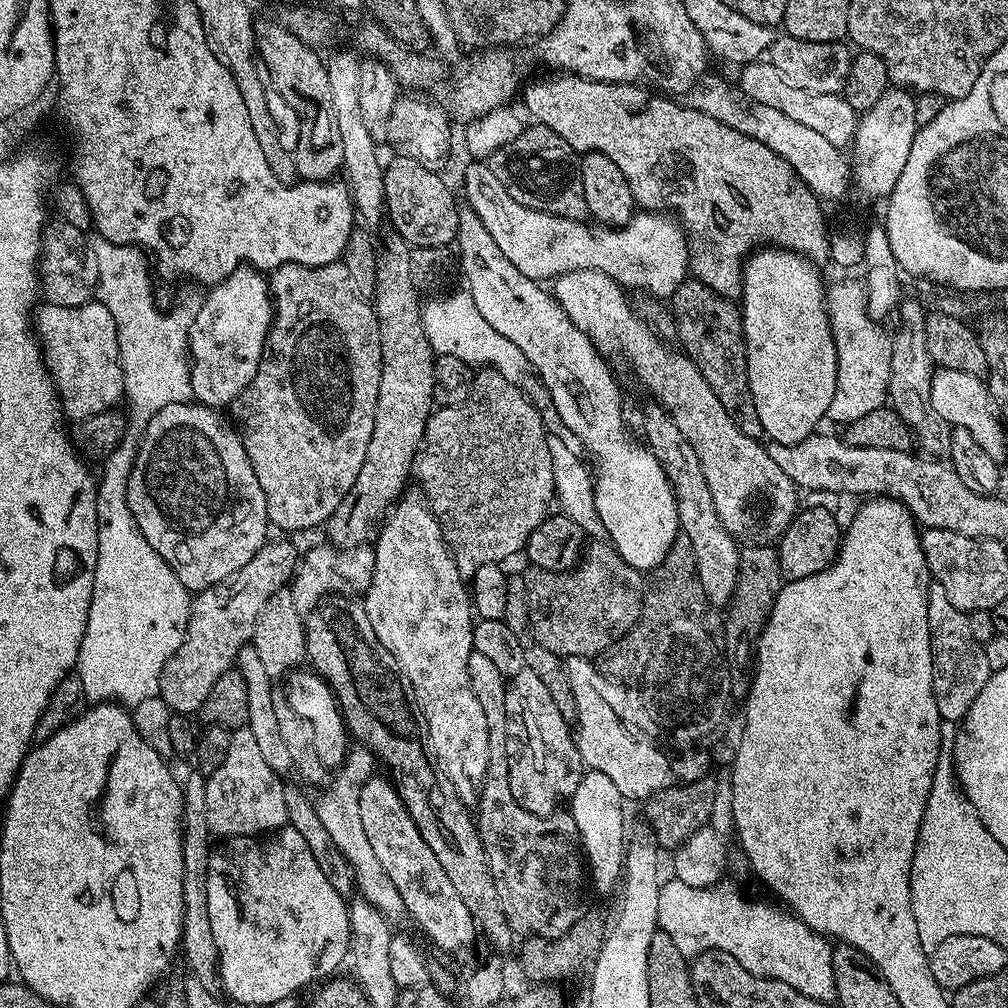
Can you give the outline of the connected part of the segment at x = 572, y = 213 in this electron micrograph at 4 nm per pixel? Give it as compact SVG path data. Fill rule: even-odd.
M533 123L525 127L524 132L514 138L514 142L502 146L502 150L489 156L486 163L492 169L494 178L506 186L506 194L510 194L514 202L522 202L522 206L571 220L589 219L586 198L582 198L577 153L565 140L558 138L554 130Z

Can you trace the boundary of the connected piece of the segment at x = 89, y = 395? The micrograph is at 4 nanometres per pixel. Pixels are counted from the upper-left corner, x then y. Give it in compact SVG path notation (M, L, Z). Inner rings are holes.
M99 302L80 306L41 303L34 312L34 331L44 354L44 365L56 383L65 417L85 420L99 412L111 412L124 396L124 375L118 350L118 330L110 310Z

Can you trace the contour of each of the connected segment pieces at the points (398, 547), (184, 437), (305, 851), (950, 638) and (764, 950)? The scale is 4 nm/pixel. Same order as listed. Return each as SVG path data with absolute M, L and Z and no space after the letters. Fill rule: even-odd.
M419 490L405 491L392 505L384 518L384 525L380 527L380 535L374 541L374 547L374 574L368 591L362 596L366 618L370 618L370 626L374 626L378 642L386 646L399 675L410 689L411 699L418 709L418 716L426 733L426 747L436 770L452 783L464 805L475 805L480 795L480 785L488 774L490 737L482 702L478 702L474 694L468 673L470 654L474 650L474 609L466 577L458 570L448 543L444 541L436 515L430 510L424 493Z
M195 402L165 406L163 410L158 410L158 414L150 418L144 435L140 437L140 449L136 451L136 461L126 490L126 502L130 502L130 514L134 514L134 522L138 522L138 530L142 530L142 538L150 542L155 552L162 554L162 558L172 567L174 574L178 574L178 582L182 582L182 586L186 586L193 593L201 592L203 588L209 588L230 578L234 570L242 570L242 566L246 566L246 562L250 562L250 558L254 558L254 554L258 554L258 550L265 544L269 524L266 494L262 494L262 486L258 486L254 466L250 466L250 458L246 454L244 443L240 441L240 433L229 421L228 425L220 416L223 415L217 409Z
M285 826L273 831L267 838L255 836L233 836L225 839L224 844L213 851L212 857L208 859L208 881L206 882L206 898L210 906L210 930L214 930L214 942L220 959L220 982L223 991L228 991L232 1000L240 1004L260 1004L267 1006L270 1002L286 1000L297 995L299 988L307 984L315 985L317 982L328 978L328 975L339 966L345 963L348 954L348 943L350 942L350 922L348 921L349 905L345 897L338 894L333 886L330 886L329 879L322 874L318 868L317 859L314 858L306 844L302 834L292 827Z
M935 582L929 583L926 618L932 647L932 689L941 720L963 720L974 698L982 694L982 686L986 686L988 677L992 675L990 666L986 666L984 645L974 641L970 634L968 615L969 613L958 610L958 606L950 602L950 598L946 598L943 586Z
M669 880L669 884L667 881L660 885L656 923L659 931L670 934L670 942L678 946L685 958L709 952L711 948L722 950L755 976L764 976L764 970L772 970L772 966L808 966L832 960L833 945L785 911L775 912L768 904L727 892L724 886L699 892L681 880Z

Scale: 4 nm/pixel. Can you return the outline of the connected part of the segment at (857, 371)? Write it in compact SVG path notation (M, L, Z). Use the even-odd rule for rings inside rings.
M844 280L827 289L828 321L838 358L838 378L834 390L834 402L830 402L827 419L837 426L854 422L870 410L885 407L890 382L890 358L892 342L889 333L879 328L877 321L868 314L868 293L865 285L856 280Z

